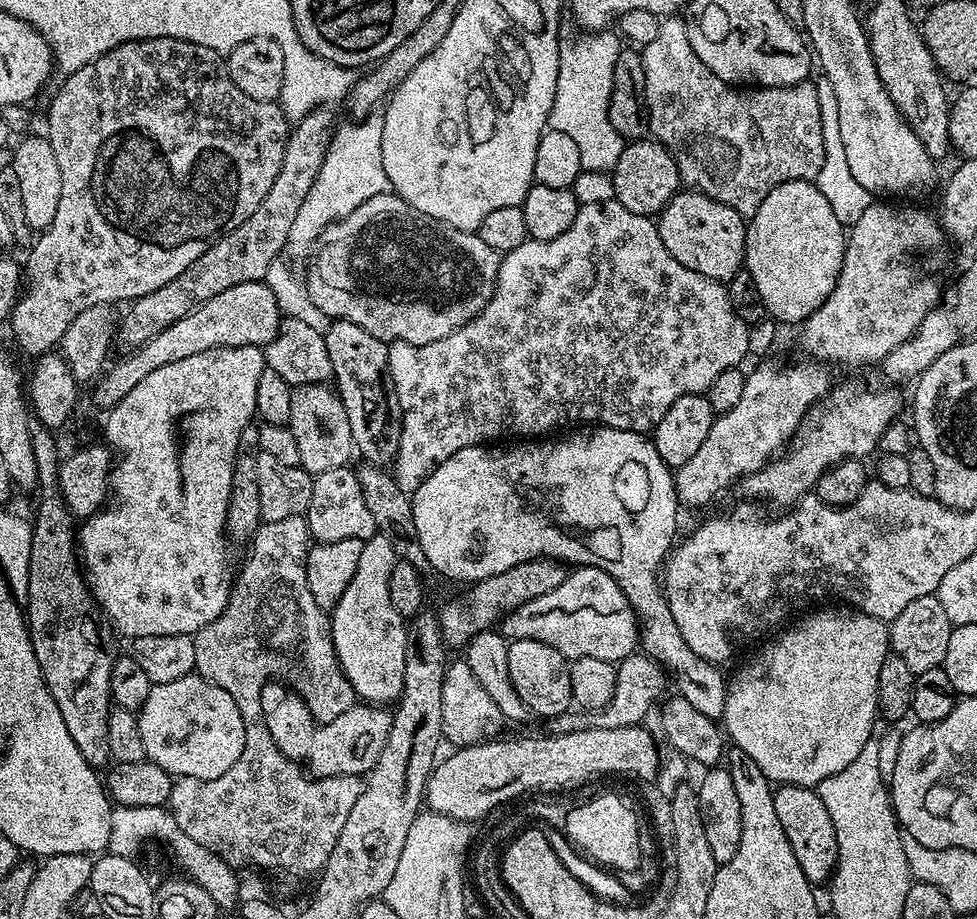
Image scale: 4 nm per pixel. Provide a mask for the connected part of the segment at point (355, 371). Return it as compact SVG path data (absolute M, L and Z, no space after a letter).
M332 320L329 325L322 333L332 367L334 388L340 393L342 406L346 406L346 418L350 418L355 451L361 456L361 461L379 466L391 465L400 449L402 409L396 403L391 383L386 382L388 344L349 320Z

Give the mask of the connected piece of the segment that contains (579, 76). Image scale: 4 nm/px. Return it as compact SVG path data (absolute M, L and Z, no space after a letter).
M596 30L591 34L584 35L588 36L580 36L577 40L570 41L569 44L564 42L560 45L560 69L557 74L557 90L554 94L552 112L548 116L547 127L558 134L566 134L574 141L574 146L578 146L578 158L580 159L580 166L583 171L607 173L616 165L618 158L622 158L622 150L626 143L626 141L618 134L618 130L614 130L614 126L610 126L610 114L608 113L608 107L610 106L610 86L612 85L612 79L614 78L614 61L618 59L618 54L622 47L622 40L621 37L612 30Z

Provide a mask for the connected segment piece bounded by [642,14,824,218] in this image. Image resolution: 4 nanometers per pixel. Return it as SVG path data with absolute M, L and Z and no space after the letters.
M672 14L667 18L661 19L660 21L660 29L658 30L658 35L654 37L654 42L650 42L649 44L643 45L642 48L642 66L646 70L646 90L644 91L644 106L646 109L646 115L648 118L648 132L655 138L656 141L663 148L667 148L669 152L672 153L672 157L676 159L676 165L678 166L678 174L680 175L681 185L685 189L701 192L702 194L706 194L710 198L714 198L718 202L722 202L726 206L730 206L730 210L734 210L740 216L745 218L750 218L756 211L758 210L758 206L762 206L762 202L766 198L766 194L770 194L774 191L779 184L789 184L790 182L794 182L795 180L807 180L809 182L815 181L816 176L822 170L822 162L824 161L824 143L822 142L822 118L820 117L820 107L818 106L818 94L816 93L817 85L815 83L808 84L809 82L801 82L798 84L785 84L782 88L761 88L759 86L748 86L741 90L737 85L729 84L727 80L723 80L722 78L718 78L718 74L714 74L714 70L710 70L706 66L706 62L702 62L702 58L698 58L698 54L694 54L694 46L690 46L690 38L688 37L688 31L686 30L686 26L684 25L683 19L679 15Z

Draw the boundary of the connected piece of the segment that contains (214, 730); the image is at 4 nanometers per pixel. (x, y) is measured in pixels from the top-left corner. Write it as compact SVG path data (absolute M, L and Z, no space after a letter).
M199 674L183 676L165 684L153 684L146 702L140 707L138 719L145 757L153 764L162 766L176 778L182 776L193 776L203 780L218 778L226 774L226 770L230 770L234 762L238 762L244 749L244 723L238 706L234 706L234 698L230 698L226 690L211 684Z

